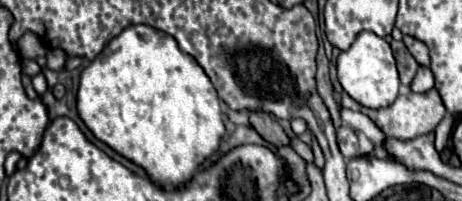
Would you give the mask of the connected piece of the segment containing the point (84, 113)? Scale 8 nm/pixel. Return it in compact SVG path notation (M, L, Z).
M130 25L124 29L80 73L76 107L80 119L96 139L144 167L158 185L188 181L198 165L218 149L224 135L222 107L210 77L192 55L180 51L172 35L150 25Z

